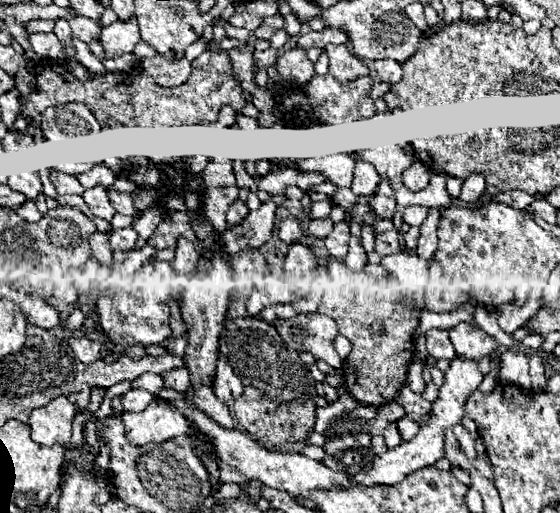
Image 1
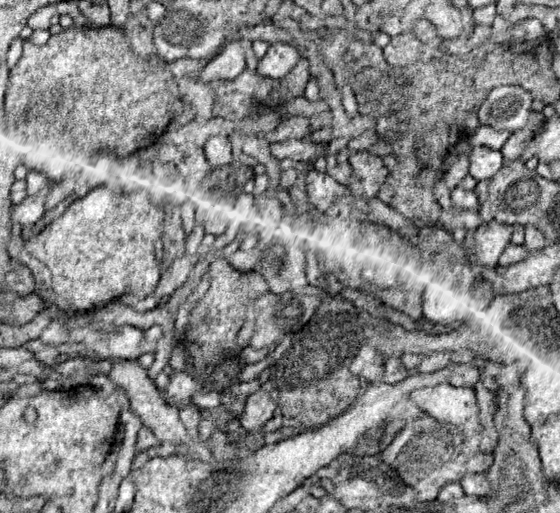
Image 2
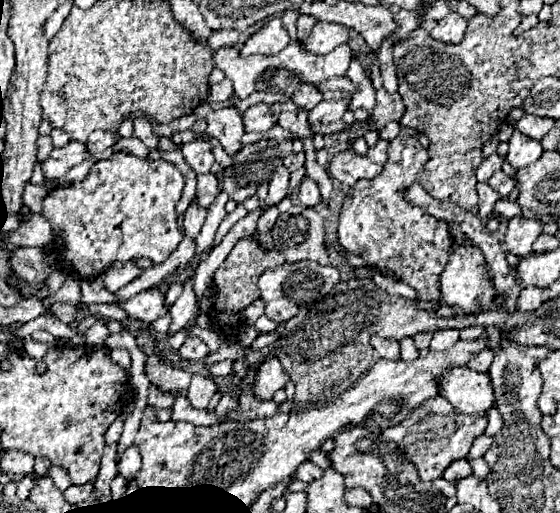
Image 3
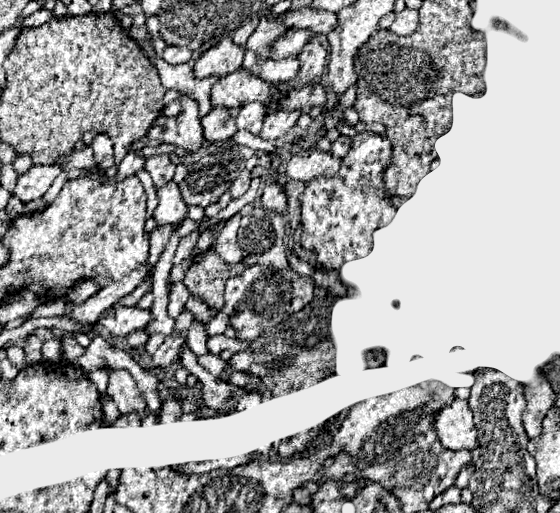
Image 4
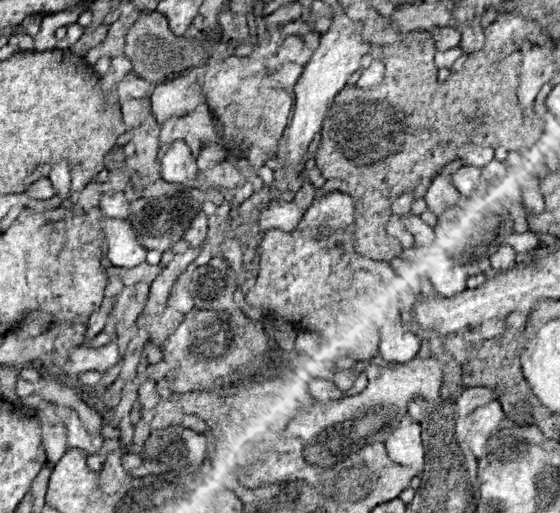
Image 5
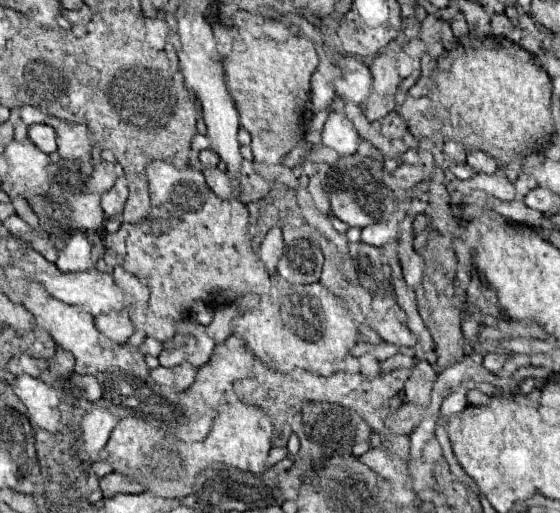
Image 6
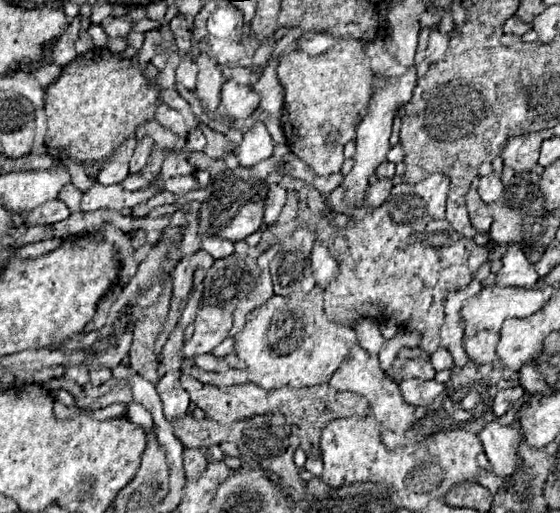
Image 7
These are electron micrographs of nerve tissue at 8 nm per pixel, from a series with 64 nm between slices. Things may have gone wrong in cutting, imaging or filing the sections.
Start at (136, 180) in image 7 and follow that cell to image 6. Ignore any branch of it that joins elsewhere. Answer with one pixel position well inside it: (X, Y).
(464, 172)

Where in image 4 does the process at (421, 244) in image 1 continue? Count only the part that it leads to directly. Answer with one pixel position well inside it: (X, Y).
(159, 239)

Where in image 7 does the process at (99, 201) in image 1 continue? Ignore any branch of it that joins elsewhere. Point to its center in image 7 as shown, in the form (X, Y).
(522, 154)

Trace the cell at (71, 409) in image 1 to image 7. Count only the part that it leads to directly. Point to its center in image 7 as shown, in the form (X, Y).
(541, 418)

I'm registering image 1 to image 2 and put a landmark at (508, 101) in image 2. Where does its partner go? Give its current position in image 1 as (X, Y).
(69, 118)

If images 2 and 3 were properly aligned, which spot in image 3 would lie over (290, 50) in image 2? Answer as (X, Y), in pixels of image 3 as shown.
(335, 29)

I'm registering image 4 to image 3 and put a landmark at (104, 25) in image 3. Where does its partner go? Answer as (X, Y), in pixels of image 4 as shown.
(59, 43)

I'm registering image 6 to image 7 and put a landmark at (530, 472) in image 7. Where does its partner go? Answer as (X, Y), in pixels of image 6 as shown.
(62, 458)

